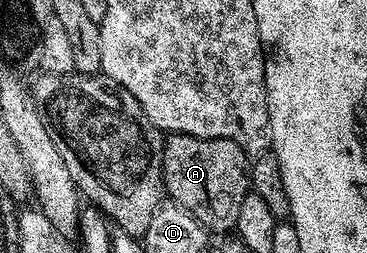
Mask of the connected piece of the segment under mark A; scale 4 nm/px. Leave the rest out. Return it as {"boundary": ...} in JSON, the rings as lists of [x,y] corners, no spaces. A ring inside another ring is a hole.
{"boundary":[[[170,134],[163,143],[163,187],[166,196],[189,211],[204,229],[226,234],[234,230],[237,211],[241,211],[241,203],[245,203],[245,195],[251,189],[249,154],[233,139]]]}

